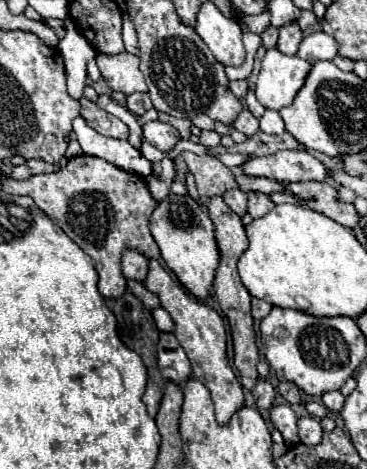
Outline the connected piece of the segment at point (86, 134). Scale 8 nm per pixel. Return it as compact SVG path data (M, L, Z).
M81 116L75 118L73 132L77 134L77 140L85 154L103 158L111 162L113 166L139 174L143 178L151 174L151 162L137 148L133 148L127 140L115 140L115 138L101 136L93 128L89 128Z

